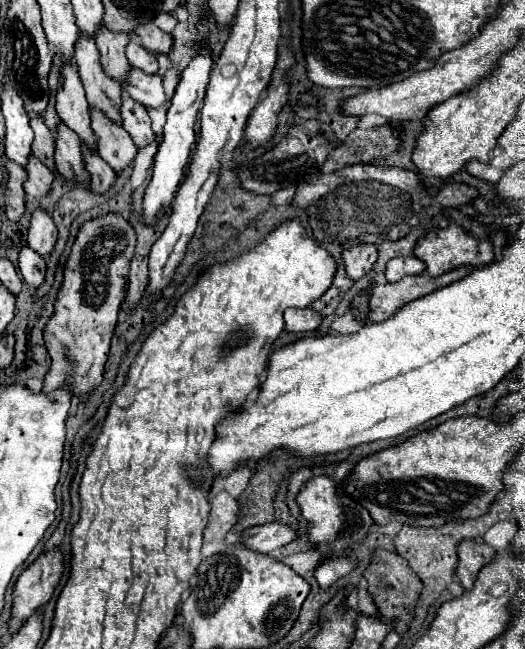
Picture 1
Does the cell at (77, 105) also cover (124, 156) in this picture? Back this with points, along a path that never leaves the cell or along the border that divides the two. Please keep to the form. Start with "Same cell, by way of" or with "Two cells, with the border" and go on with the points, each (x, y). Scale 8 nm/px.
Two cells, with the border (92, 108), (90, 113), (91, 125), (92, 130), (96, 133), (98, 139), (98, 154)

